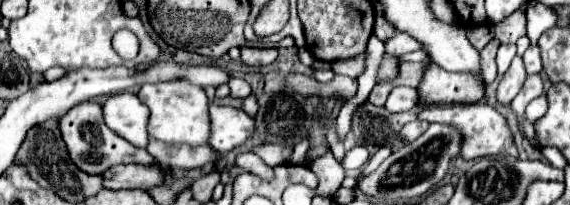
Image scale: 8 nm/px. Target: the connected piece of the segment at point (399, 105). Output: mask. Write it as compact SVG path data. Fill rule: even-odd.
M395 87L389 97L385 107L393 113L397 111L409 111L417 105L417 91L413 87Z

